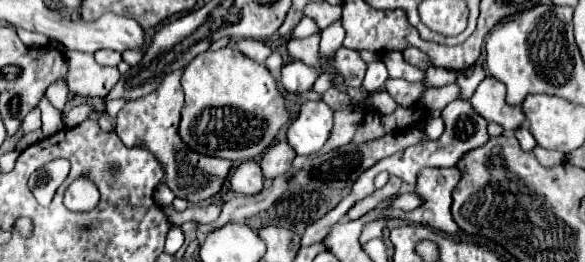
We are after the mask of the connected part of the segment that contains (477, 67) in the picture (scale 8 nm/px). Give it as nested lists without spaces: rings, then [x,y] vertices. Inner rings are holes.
[[[473,64],[471,68],[465,68],[463,72],[457,72],[455,84],[459,86],[461,94],[459,100],[469,100],[477,88],[477,84],[485,78],[485,68],[481,64]]]

